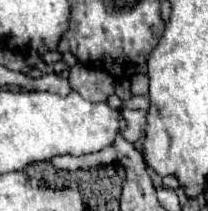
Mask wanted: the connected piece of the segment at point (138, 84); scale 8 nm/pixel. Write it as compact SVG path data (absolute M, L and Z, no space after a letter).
M136 74L130 78L130 92L132 94L148 94L148 76Z

